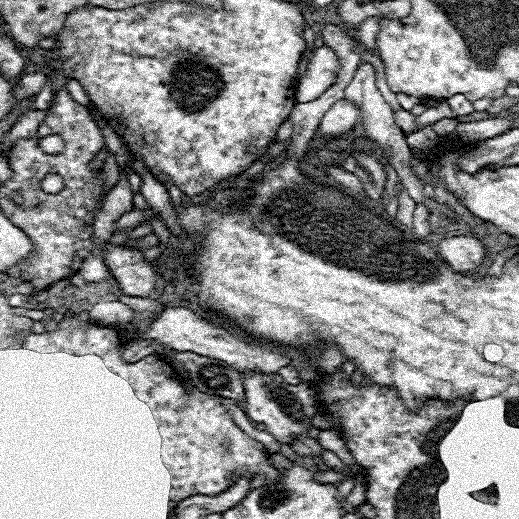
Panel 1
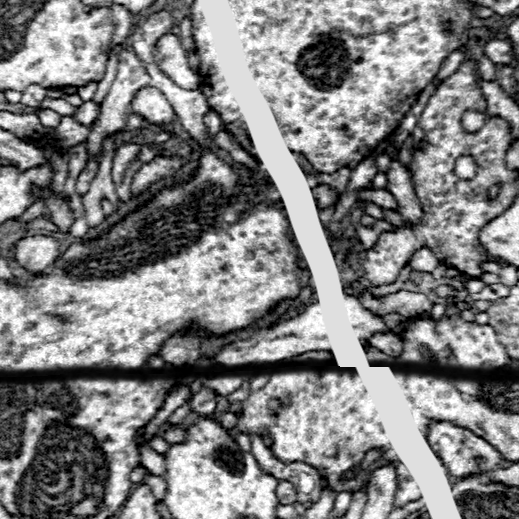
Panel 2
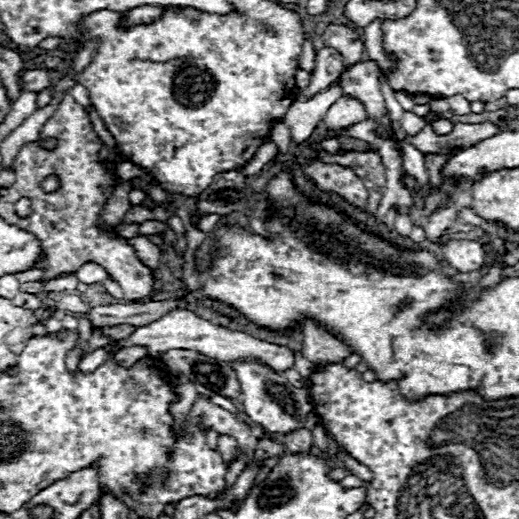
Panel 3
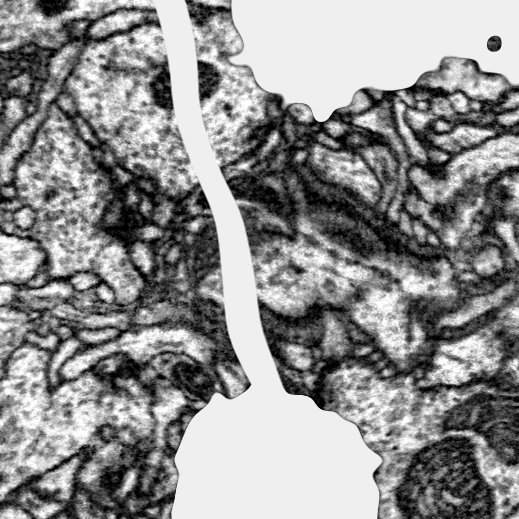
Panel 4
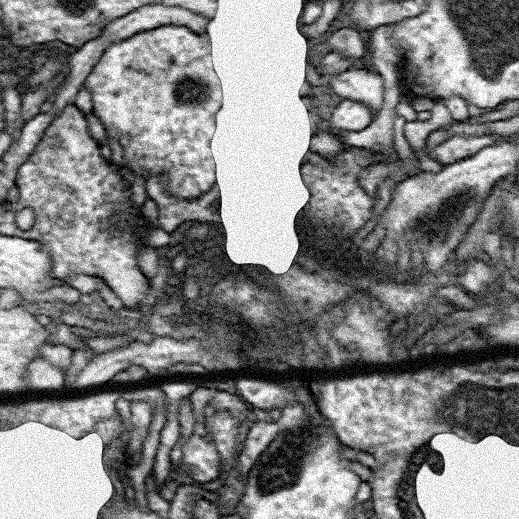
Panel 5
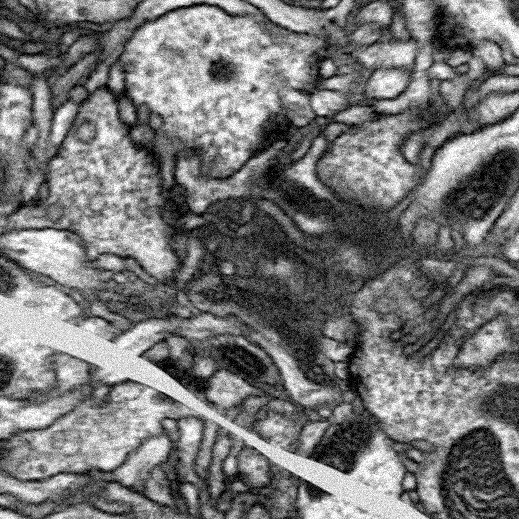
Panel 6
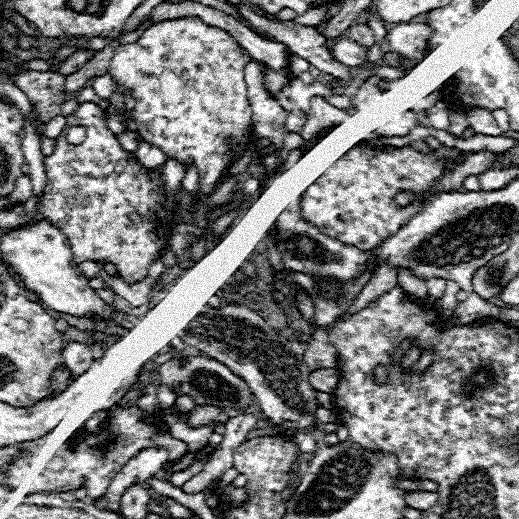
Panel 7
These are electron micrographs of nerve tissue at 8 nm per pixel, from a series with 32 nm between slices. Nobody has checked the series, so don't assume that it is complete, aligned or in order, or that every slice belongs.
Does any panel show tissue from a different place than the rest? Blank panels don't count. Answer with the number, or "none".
none

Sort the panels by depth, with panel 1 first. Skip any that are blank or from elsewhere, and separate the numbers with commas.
1, 2, 3, 4, 5, 6, 7

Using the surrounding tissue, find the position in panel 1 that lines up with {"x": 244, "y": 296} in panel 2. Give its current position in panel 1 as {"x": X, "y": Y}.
{"x": 258, "y": 302}

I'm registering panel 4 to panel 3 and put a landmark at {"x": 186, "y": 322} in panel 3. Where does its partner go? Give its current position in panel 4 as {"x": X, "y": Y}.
{"x": 174, "y": 327}

